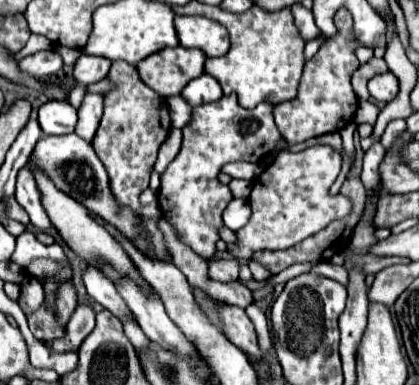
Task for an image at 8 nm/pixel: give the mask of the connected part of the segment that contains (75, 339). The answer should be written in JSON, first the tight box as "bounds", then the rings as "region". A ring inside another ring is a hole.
{"bounds":[51,304,95,352],"region":[[[77,304],[75,312],[67,322],[67,342],[59,342],[59,346],[51,346],[53,352],[77,352],[79,344],[87,338],[87,334],[95,328],[95,310],[89,304]]]}

